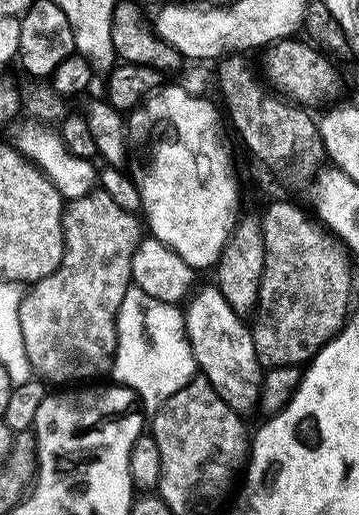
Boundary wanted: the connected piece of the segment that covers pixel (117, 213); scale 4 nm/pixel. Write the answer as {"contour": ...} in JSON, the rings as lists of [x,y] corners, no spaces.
{"contour":[[[102,190],[102,199],[98,199],[94,193],[91,196],[95,200],[94,205],[86,205],[81,200],[78,207],[68,207],[70,235],[63,238],[60,265],[51,275],[33,284],[25,292],[20,305],[21,333],[31,368],[43,380],[58,383],[54,385],[94,381],[97,375],[105,371],[107,374],[113,368],[114,350],[118,348],[118,310],[124,301],[126,288],[132,283],[130,257],[142,238],[135,221],[137,218],[119,209],[113,199],[106,203],[106,199],[109,199],[106,191]]]}

